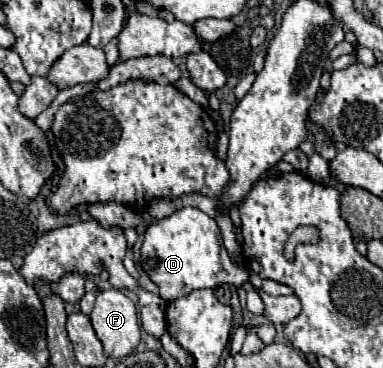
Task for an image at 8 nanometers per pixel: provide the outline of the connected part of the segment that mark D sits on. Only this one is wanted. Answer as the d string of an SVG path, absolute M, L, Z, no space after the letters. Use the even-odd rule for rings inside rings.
M181 207L145 229L141 245L141 267L159 287L159 295L165 301L175 301L195 289L215 287L219 283L235 287L249 283L249 273L241 267L235 267L227 255L215 219L197 207Z

